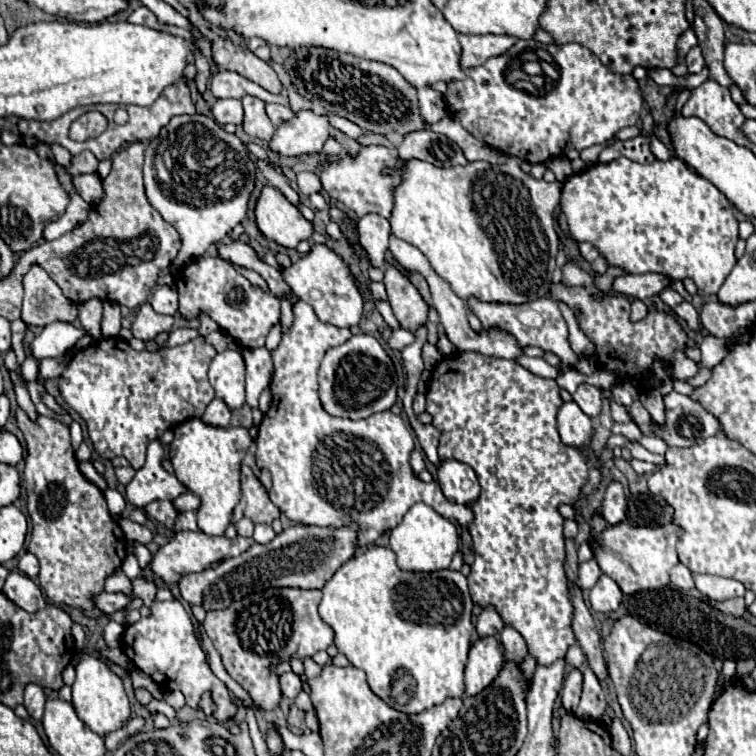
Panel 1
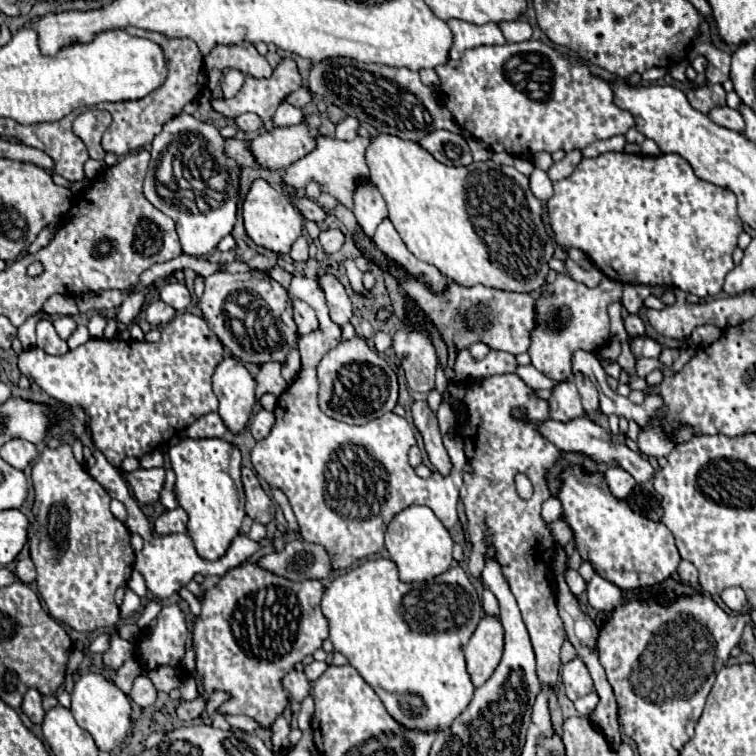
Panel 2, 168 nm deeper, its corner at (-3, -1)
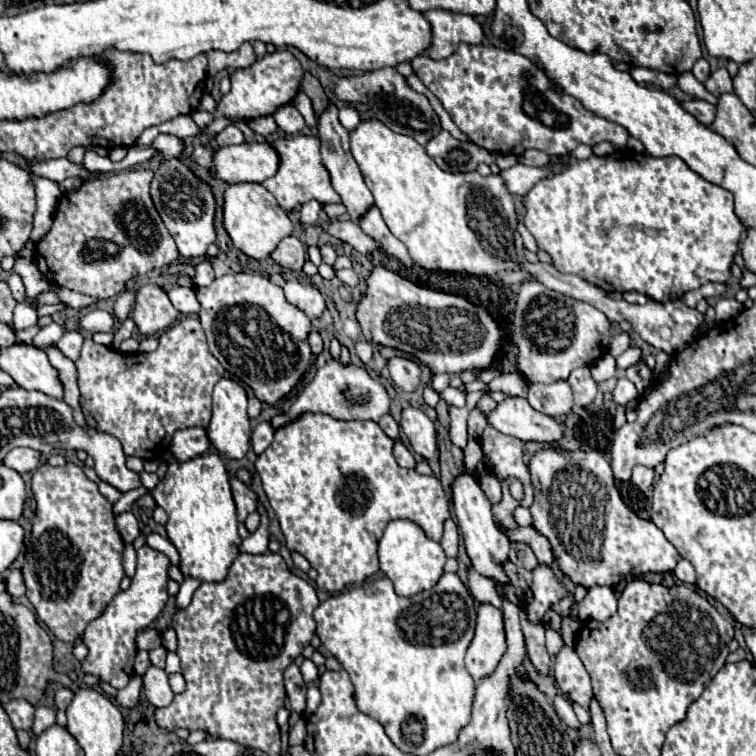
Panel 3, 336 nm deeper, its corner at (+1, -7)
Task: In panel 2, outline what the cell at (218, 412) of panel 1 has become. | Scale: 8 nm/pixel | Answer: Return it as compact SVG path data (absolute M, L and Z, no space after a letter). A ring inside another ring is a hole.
M207 413L201 419L197 419L185 433L189 437L223 437L225 431L227 427L219 413Z

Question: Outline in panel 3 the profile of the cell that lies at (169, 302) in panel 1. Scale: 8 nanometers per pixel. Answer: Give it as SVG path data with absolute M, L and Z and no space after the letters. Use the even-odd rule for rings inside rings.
M175 287L169 291L169 299L181 315L197 315L201 309L193 287Z

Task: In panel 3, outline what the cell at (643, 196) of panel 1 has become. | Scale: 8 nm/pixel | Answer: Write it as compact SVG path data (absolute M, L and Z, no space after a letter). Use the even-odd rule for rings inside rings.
M621 149L621 151L615 151L615 153L605 155L605 157L593 155L593 157L583 159L583 161L571 157L567 167L561 173L555 173L553 177L545 177L545 179L537 181L533 185L533 189L527 195L523 195L523 205L525 205L525 215L523 215L525 227L535 237L537 247L551 255L553 267L557 271L577 275L577 277L581 277L581 279L585 279L585 281L589 281L589 283L593 283L601 289L603 289L603 281L605 281L609 285L609 291L617 291L617 293L637 291L637 293L643 293L643 295L651 297L659 303L681 299L683 293L687 293L691 289L697 289L697 287L701 287L709 281L725 283L729 279L729 269L731 269L731 263L733 263L733 255L739 249L739 237L745 231L745 225L741 223L741 219L733 211L733 193L731 191L705 181L701 175L697 175L693 169L689 169L687 163L679 157L657 159L657 157L651 157L647 153L635 153L633 149Z

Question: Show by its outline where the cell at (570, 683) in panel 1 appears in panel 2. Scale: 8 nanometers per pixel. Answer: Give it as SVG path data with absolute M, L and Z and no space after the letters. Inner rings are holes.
M573 659L567 665L563 665L563 685L565 693L571 701L585 697L587 693L593 691L593 679L589 677L589 671L581 659Z

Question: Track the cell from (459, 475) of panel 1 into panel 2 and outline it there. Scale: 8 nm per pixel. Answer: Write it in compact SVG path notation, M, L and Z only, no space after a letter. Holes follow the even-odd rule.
M415 401L411 407L415 427L421 431L423 441L425 441L425 451L429 455L429 461L441 475L449 475L453 465L451 459L443 447L443 436L440 433L437 417L429 409L427 401Z

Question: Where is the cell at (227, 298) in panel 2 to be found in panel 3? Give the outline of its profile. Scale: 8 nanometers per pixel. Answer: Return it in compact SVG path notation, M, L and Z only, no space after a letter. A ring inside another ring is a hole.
M233 273L219 277L207 287L197 287L197 299L201 303L199 319L207 335L209 351L225 371L251 387L255 397L263 403L273 405L279 399L285 399L311 367L313 353L307 343L307 337L313 331L311 319L301 309L287 303L281 287L273 285L259 273Z

